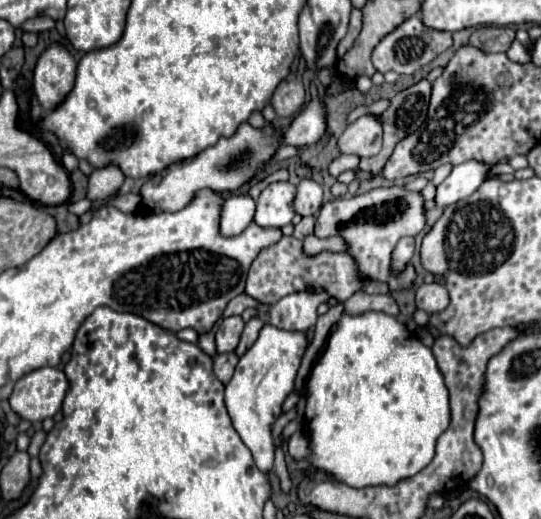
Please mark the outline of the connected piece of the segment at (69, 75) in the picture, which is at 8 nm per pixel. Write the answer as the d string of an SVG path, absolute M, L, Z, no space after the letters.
M53 42L47 46L33 68L33 90L45 110L53 110L73 88L77 62L71 52Z

